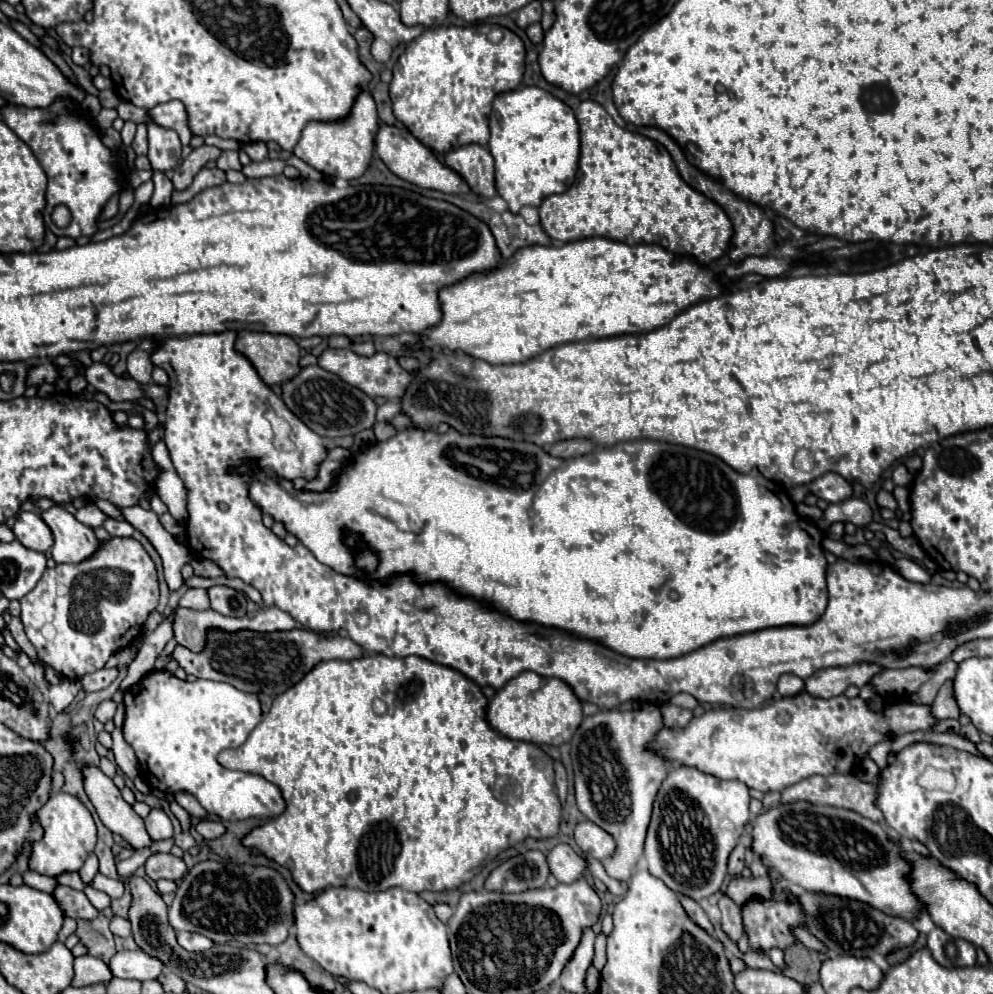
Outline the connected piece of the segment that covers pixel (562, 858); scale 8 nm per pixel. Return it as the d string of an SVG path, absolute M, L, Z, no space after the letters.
M557 844L547 854L547 860L549 860L551 874L563 884L571 884L579 878L585 878L585 870L589 868L589 862L567 844Z

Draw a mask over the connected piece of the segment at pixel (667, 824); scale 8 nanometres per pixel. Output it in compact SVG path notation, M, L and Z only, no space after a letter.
M687 766L671 768L655 796L645 838L649 872L693 900L717 892L727 874L727 858L749 822L749 800L749 788L739 780L719 780Z

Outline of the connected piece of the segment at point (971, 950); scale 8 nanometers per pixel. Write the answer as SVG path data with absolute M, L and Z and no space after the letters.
M935 928L929 934L927 948L931 956L945 968L967 968L977 964L975 946L961 938L951 938L941 928Z

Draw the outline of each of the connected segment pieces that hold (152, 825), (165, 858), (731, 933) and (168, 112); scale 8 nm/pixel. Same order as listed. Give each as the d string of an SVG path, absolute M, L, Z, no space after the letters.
M151 810L149 816L145 818L145 828L153 842L173 838L173 824L163 810Z
M155 854L147 860L145 872L153 880L165 878L165 880L177 882L183 878L187 868L185 868L185 862L181 858L175 858L173 854Z
M723 895L718 901L721 911L722 930L737 943L739 950L745 953L749 949L748 936L743 932L741 911L739 907L727 896Z
M171 100L171 102L167 102L167 104L155 106L153 110L149 110L149 116L151 116L159 126L173 128L173 130L179 134L183 146L189 144L189 140L191 140L189 116L187 116L185 106L183 106L179 100Z

